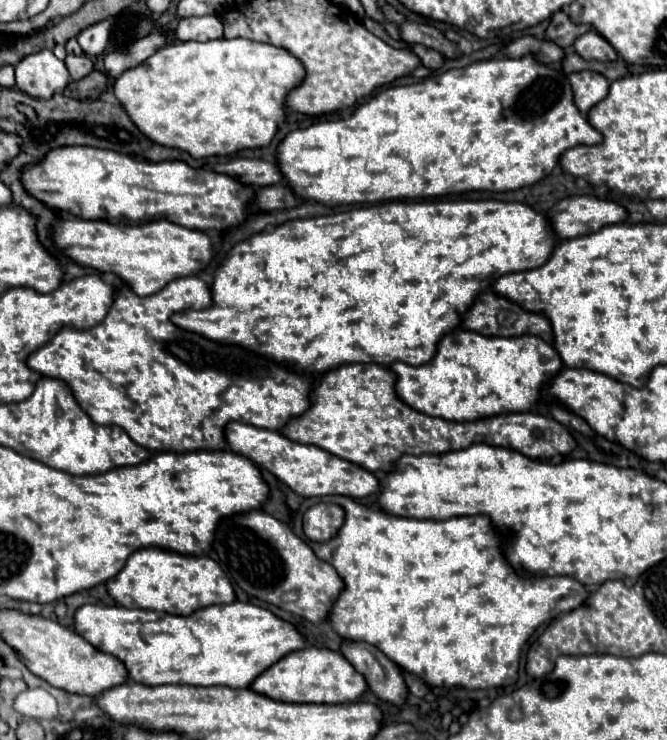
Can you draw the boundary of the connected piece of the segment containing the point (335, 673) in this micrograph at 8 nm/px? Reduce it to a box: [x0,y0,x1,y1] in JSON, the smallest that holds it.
[250,647,368,703]

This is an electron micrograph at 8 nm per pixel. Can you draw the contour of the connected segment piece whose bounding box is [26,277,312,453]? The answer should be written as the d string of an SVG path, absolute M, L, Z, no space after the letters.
M180 277L180 279L174 279L170 281L164 289L160 289L158 293L154 295L148 295L148 297L138 297L136 293L132 293L128 287L118 287L114 291L114 301L110 305L110 311L108 315L104 317L102 323L90 327L90 329L74 329L74 327L66 327L62 329L52 341L48 341L46 345L42 345L40 349L36 349L34 353L28 355L28 361L26 365L40 373L42 377L52 377L52 379L60 379L64 381L74 399L78 401L78 405L84 409L84 413L88 413L88 417L98 423L98 425L118 425L122 427L138 445L142 445L144 449L148 449L150 453L162 453L162 451L176 451L176 453L184 453L184 451L218 451L218 449L224 449L226 447L226 441L224 441L224 427L228 421L242 421L242 423L248 423L248 425L254 425L254 427L262 427L262 429L278 429L282 427L290 417L296 417L296 415L302 415L308 407L310 407L310 379L304 377L304 375L296 375L292 371L288 371L286 367L278 365L276 361L272 359L264 359L248 349L242 349L242 347L234 347L234 345L222 345L222 343L214 343L214 341L208 341L200 335L194 335L194 333L188 333L188 331L182 331L178 329L176 325L170 323L170 315L176 313L176 311L186 311L186 309L206 309L212 305L212 295L210 295L210 289L208 285L198 279L198 277Z

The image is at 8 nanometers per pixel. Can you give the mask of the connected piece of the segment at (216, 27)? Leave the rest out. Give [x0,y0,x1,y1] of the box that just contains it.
[174,15,222,41]

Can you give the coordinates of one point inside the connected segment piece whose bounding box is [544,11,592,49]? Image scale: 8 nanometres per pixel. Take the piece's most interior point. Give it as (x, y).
(562, 31)

